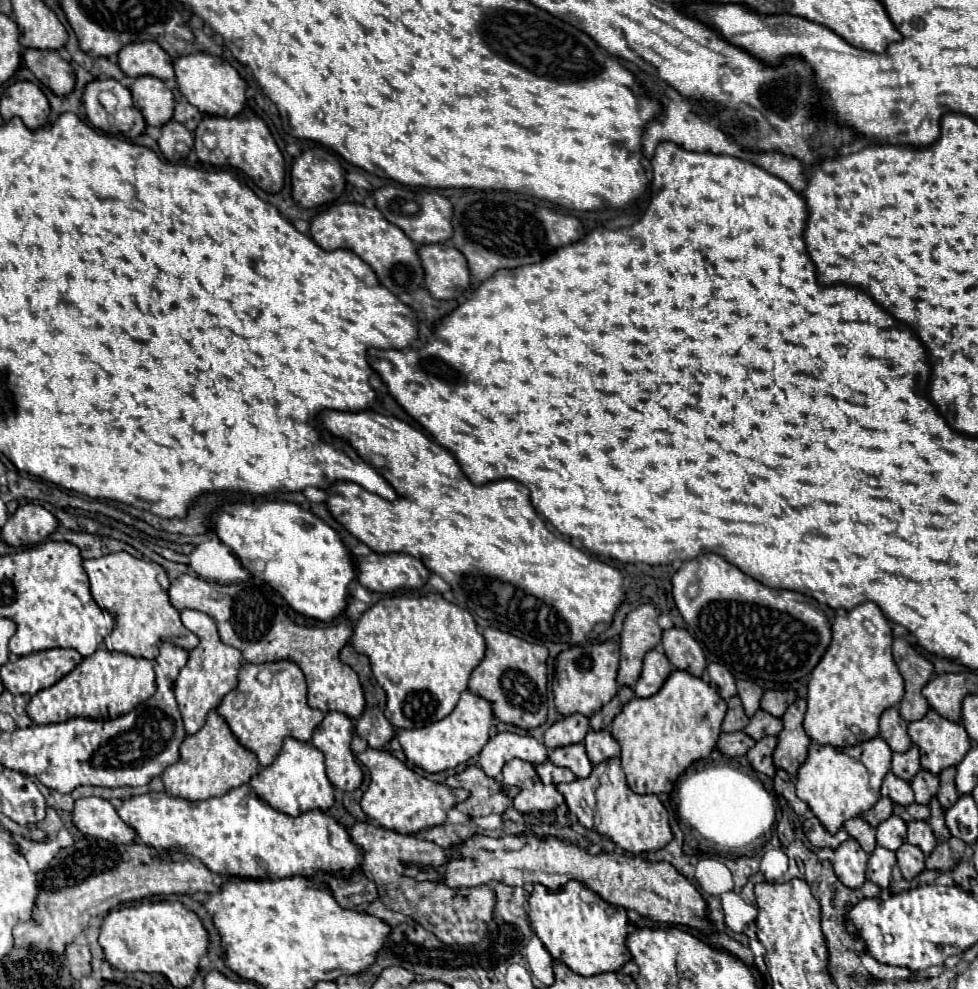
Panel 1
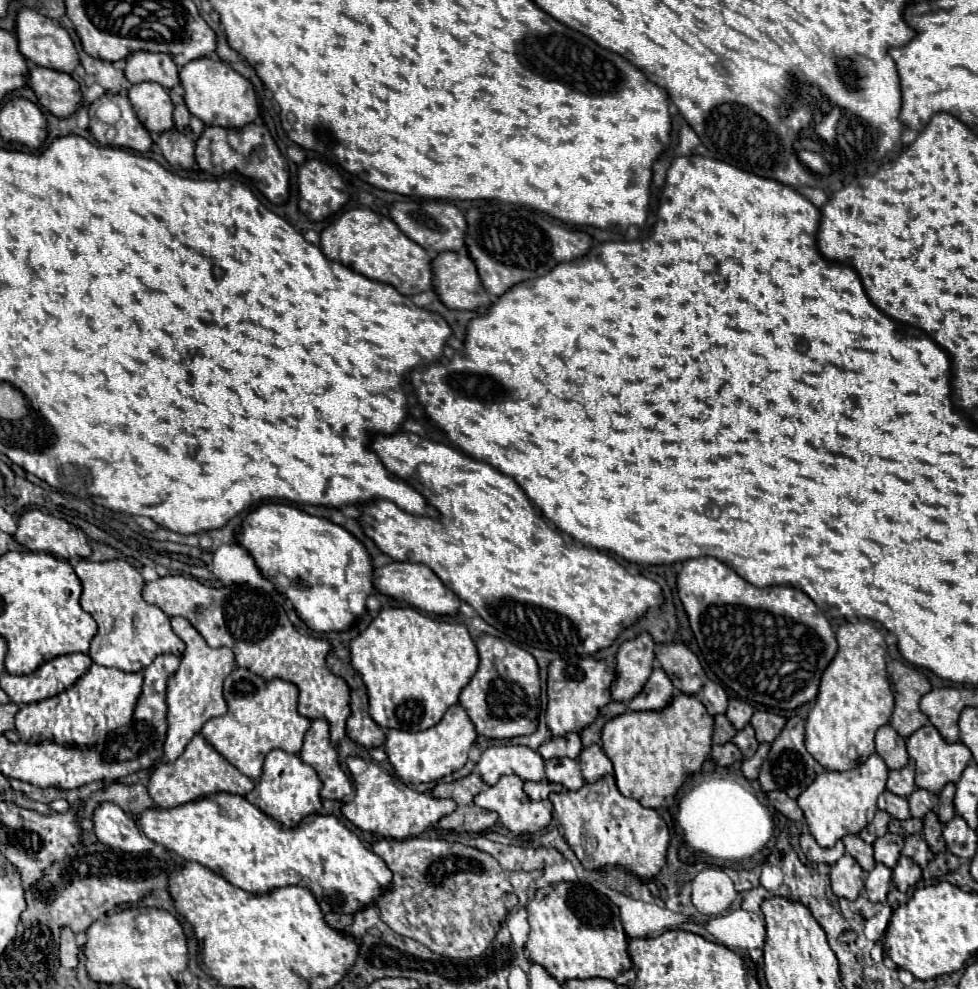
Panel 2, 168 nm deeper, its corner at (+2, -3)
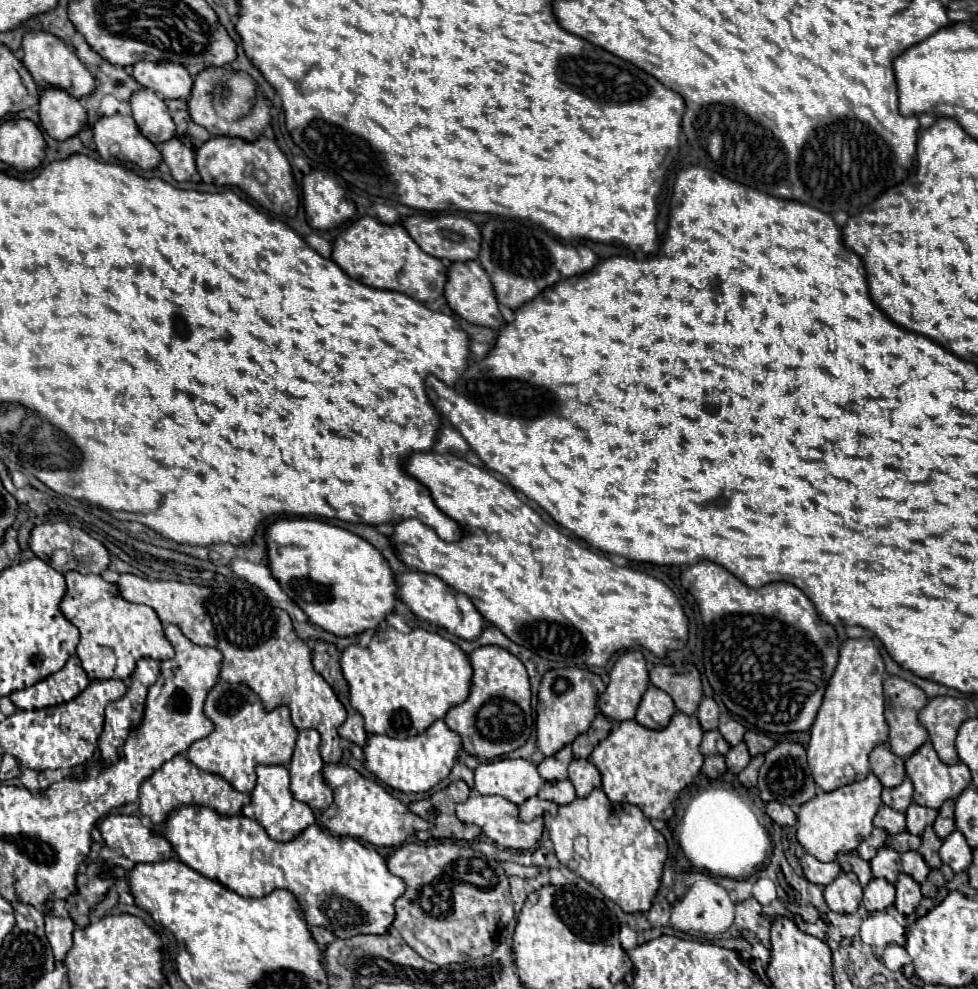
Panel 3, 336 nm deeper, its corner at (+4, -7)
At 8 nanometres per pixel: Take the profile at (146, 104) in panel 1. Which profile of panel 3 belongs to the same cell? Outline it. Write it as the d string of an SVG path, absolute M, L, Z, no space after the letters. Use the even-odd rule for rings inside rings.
M141 89L133 93L129 103L135 123L139 125L141 133L149 137L149 141L161 145L175 137L175 123L171 119L171 113L157 93L153 93L151 89Z

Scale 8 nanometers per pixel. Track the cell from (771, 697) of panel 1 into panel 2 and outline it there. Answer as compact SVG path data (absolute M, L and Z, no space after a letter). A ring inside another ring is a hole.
M755 711L755 715L751 717L751 725L755 727L755 733L757 733L757 741L773 741L783 725L785 725L785 717L783 715L777 715L773 711Z

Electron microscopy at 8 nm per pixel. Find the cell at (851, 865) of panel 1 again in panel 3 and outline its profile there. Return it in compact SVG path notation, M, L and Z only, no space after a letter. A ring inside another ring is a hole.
M841 871L839 877L823 889L823 895L825 895L825 903L831 911L849 915L849 913L857 911L863 891L861 891L861 885L859 885L859 879L855 873Z

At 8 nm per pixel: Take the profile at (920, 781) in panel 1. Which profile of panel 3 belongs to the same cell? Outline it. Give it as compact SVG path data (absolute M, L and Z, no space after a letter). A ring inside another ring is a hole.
M911 803L911 807L907 809L905 815L907 815L907 831L913 835L921 835L927 825L933 825L937 811L929 809L929 807L921 807L917 803Z

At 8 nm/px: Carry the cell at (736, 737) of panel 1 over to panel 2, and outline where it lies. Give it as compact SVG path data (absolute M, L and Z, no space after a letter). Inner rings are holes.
M725 743L725 745L713 745L713 753L711 753L713 761L719 765L731 765L735 761L741 761L741 751L735 743Z

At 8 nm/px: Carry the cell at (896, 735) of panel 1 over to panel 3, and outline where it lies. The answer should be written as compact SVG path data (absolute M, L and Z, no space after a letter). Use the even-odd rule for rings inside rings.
M877 745L871 751L871 771L883 787L897 787L905 779L905 761L891 753L887 745Z

